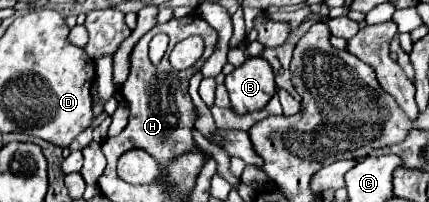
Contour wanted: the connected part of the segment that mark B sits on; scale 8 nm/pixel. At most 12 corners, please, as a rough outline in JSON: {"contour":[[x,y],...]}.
{"contour":[[264,58],[226,76],[236,114],[262,110],[276,92]]}

